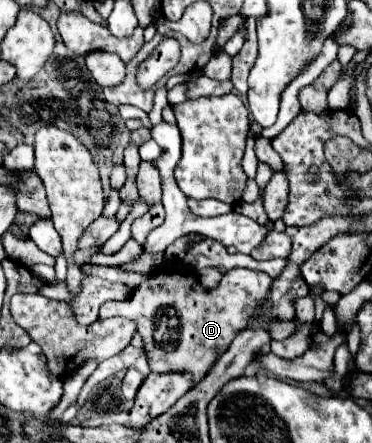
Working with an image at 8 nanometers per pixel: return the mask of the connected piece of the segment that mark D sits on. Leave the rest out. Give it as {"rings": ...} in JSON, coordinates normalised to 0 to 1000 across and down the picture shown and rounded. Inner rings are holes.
{"rings":[[[460,594],[460,603],[406,621],[384,634],[352,666],[347,679],[288,679],[266,698],[266,720],[288,716],[341,716],[363,720],[374,752],[390,770],[390,792],[401,806],[401,828],[417,842],[508,842],[519,847],[519,869],[530,869],[573,828],[578,810],[616,788],[632,756],[675,738],[675,716],[718,679],[728,652],[728,625],[718,616],[685,616],[675,607],[621,607],[589,648],[551,657],[519,616],[492,607],[492,594]],[[438,698],[470,698],[481,707],[481,779],[470,788],[438,788],[417,770],[417,725]]]}

